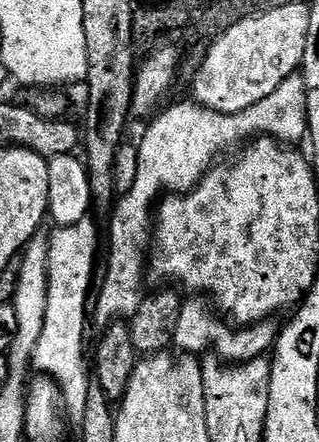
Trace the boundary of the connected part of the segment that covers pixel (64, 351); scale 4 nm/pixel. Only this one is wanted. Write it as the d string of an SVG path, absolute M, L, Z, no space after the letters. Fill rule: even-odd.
M92 219L53 228L48 237L48 302L41 338L32 356L35 368L56 381L62 409L78 419L86 411L90 373L84 361L84 329L88 291L96 265L96 225Z

